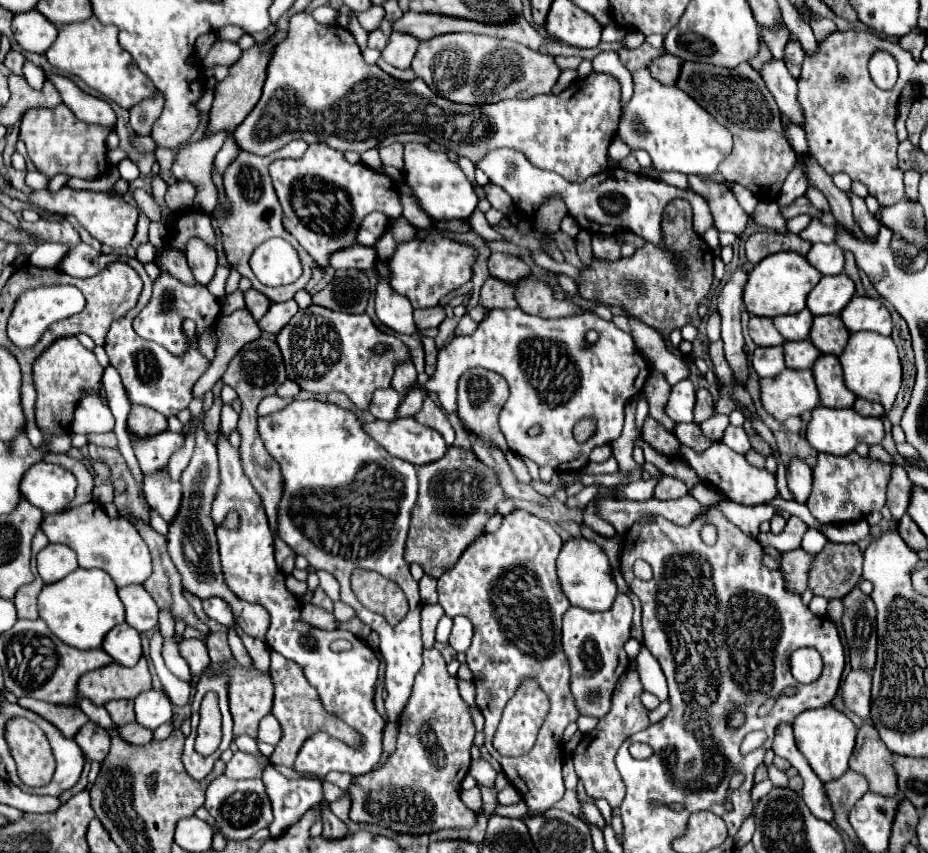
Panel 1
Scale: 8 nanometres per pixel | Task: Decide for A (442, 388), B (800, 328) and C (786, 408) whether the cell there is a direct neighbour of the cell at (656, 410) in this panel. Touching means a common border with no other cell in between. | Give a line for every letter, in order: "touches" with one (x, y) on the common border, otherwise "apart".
A: touches (644, 380)
B: apart
C: apart

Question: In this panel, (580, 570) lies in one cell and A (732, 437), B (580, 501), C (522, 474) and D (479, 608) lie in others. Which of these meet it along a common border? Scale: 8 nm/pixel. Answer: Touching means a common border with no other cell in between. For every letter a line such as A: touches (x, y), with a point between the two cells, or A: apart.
A: apart
B: apart
C: apart
D: touches (558, 578)

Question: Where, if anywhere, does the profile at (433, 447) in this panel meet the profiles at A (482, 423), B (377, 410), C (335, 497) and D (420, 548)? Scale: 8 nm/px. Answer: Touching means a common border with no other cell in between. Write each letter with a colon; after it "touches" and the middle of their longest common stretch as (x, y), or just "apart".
A: apart
B: touches (386, 420)
C: touches (386, 450)
D: touches (434, 460)

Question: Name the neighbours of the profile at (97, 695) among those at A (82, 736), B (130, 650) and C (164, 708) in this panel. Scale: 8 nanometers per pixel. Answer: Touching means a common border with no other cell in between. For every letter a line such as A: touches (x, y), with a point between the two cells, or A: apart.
A: apart
B: touches (125, 665)
C: touches (142, 691)

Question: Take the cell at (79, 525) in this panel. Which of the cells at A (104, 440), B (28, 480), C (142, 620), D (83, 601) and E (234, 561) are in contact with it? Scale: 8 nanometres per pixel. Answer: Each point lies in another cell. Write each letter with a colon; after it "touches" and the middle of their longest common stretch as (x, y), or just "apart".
A: apart
B: touches (54, 513)
C: touches (130, 585)
D: touches (103, 570)
E: apart

